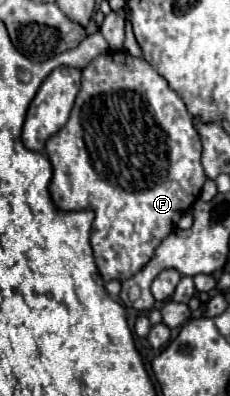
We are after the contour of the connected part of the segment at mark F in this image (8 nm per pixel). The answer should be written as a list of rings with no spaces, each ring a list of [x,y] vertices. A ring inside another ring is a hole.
[[[109,50],[83,68],[81,90],[67,124],[45,146],[53,166],[49,184],[55,208],[63,212],[93,210],[91,248],[105,282],[135,276],[155,254],[155,248],[175,228],[179,218],[197,202],[207,176],[201,166],[201,138],[181,98],[169,90],[153,66],[125,50]]]

